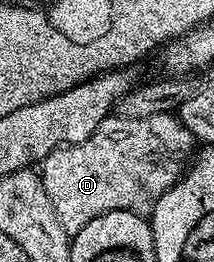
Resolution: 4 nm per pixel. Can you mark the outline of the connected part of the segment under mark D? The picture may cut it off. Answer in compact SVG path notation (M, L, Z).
M160 112L151 114L151 118L123 118L110 114L102 124L87 138L87 142L66 144L57 148L39 165L39 175L43 182L43 190L47 190L47 198L51 198L51 206L55 206L55 214L63 225L63 230L72 238L97 216L115 210L152 213L153 207L168 188L172 188L181 179L194 155L195 139L191 130L178 119L174 113Z

